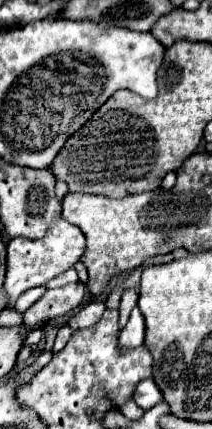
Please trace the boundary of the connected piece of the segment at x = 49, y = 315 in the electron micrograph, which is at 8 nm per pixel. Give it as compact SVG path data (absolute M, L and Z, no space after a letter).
M81 281L69 283L61 289L47 289L45 295L25 311L23 321L25 325L35 325L39 321L63 317L81 305L83 295L85 295L85 285Z

